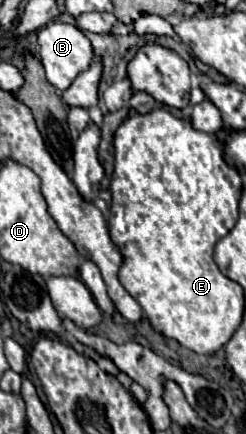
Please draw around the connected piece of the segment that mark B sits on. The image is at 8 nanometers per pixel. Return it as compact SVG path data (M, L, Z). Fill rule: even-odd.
M51 21L39 29L37 37L39 37L39 55L41 55L43 69L47 73L47 81L55 89L59 89L59 91L67 89L79 73L89 69L89 65L93 61L93 47L91 47L91 41L83 35L83 31L77 29L75 25Z

